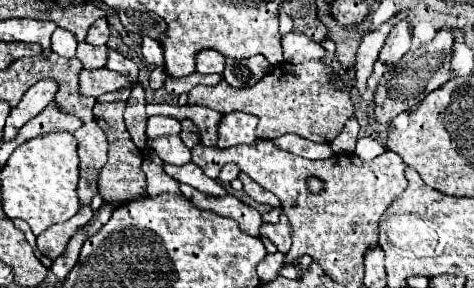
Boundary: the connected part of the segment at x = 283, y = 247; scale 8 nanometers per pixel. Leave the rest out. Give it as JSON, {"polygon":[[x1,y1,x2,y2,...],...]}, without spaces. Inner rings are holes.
{"polygon":[[280,215,280,221,278,223,262,223,260,225,260,237,268,237,280,253,288,253,290,251,290,225,286,221,284,215]]}

